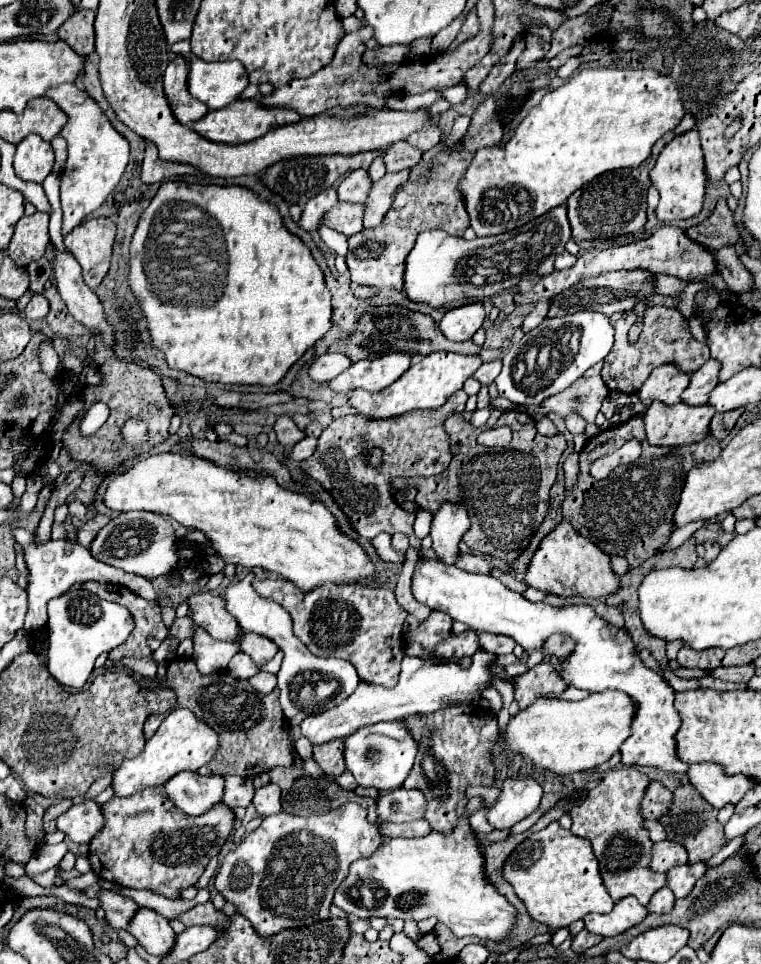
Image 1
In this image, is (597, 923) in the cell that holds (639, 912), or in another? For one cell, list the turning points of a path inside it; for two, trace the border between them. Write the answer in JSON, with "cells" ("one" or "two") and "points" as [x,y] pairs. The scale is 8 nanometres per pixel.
{"cells":"one","points":[[620,918]]}

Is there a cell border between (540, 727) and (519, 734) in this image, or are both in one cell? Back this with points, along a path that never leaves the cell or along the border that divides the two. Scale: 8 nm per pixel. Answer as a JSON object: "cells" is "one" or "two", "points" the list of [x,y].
{"cells":"one","points":[[529,728]]}

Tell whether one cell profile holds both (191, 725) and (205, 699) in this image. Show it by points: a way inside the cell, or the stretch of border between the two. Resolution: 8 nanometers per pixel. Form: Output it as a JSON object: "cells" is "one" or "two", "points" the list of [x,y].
{"cells":"two","points":[[174,709],[191,710],[197,718],[204,720],[218,732],[219,750],[217,750],[215,757],[198,771]]}

